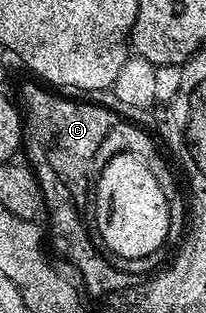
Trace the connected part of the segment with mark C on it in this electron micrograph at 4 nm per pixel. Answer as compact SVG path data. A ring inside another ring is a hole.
M31 82L22 87L22 97L25 103L23 106L27 115L24 123L28 141L36 147L40 145L47 147L46 158L56 172L60 174L65 172L60 163L66 161L69 178L74 181L75 179L82 180L86 175L86 170L90 171L93 168L95 153L116 122L116 115L98 103L74 102L58 96L61 94L37 82Z

